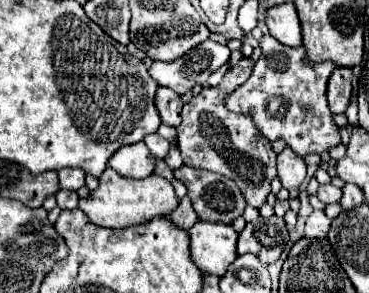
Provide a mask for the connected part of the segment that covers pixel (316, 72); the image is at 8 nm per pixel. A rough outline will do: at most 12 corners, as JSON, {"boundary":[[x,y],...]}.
{"boundary":[[263,35],[225,97],[301,157],[341,141],[325,99],[331,61]]}

